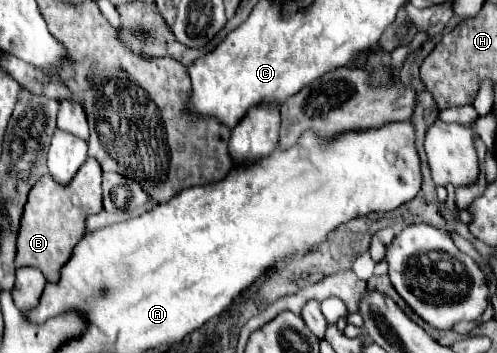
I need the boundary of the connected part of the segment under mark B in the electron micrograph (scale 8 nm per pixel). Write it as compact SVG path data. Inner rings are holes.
M88 157L86 162L80 166L80 170L76 172L76 176L71 180L70 184L62 186L58 182L54 182L54 178L50 174L42 176L28 192L24 210L22 210L22 218L20 218L20 228L18 228L18 242L16 242L16 266L34 266L38 268L44 278L48 282L56 282L58 274L60 274L60 266L70 258L72 248L78 244L78 240L82 238L82 234L86 234L86 219L93 214L98 214L102 210L102 170L98 166L98 162L92 157Z

